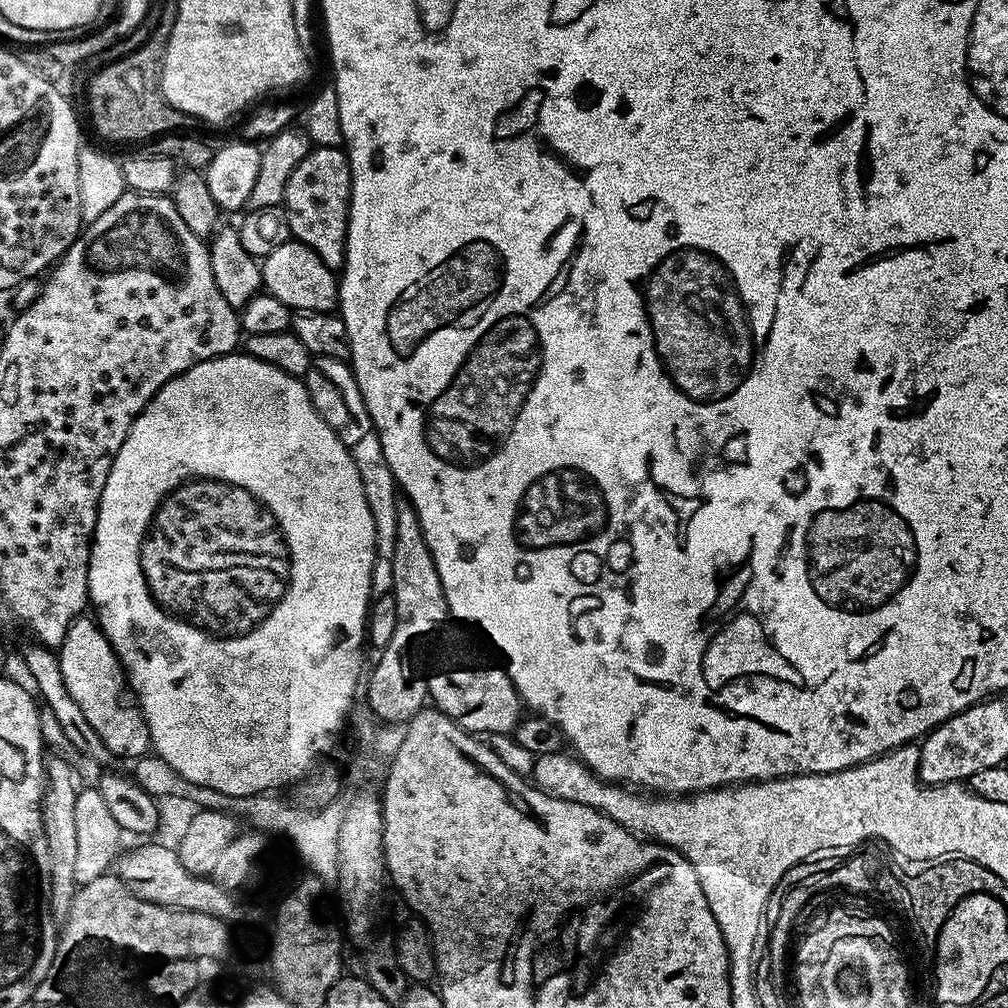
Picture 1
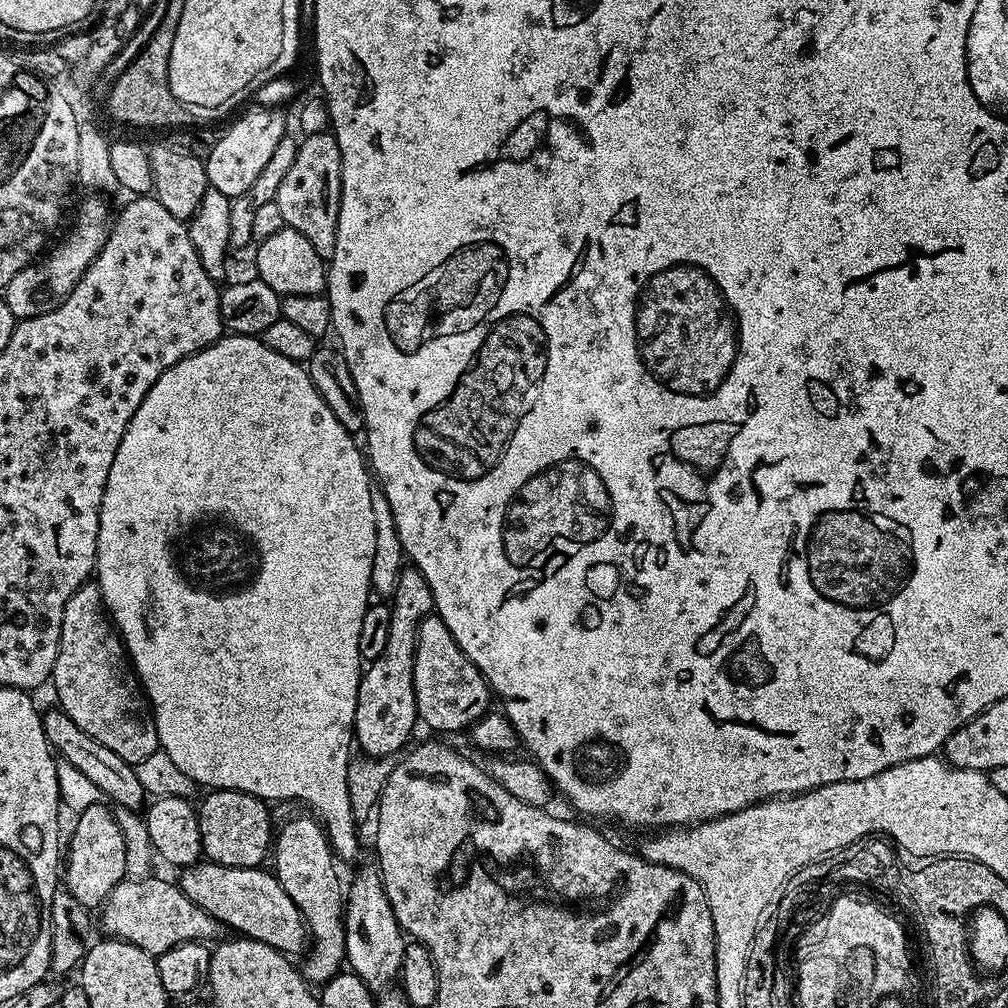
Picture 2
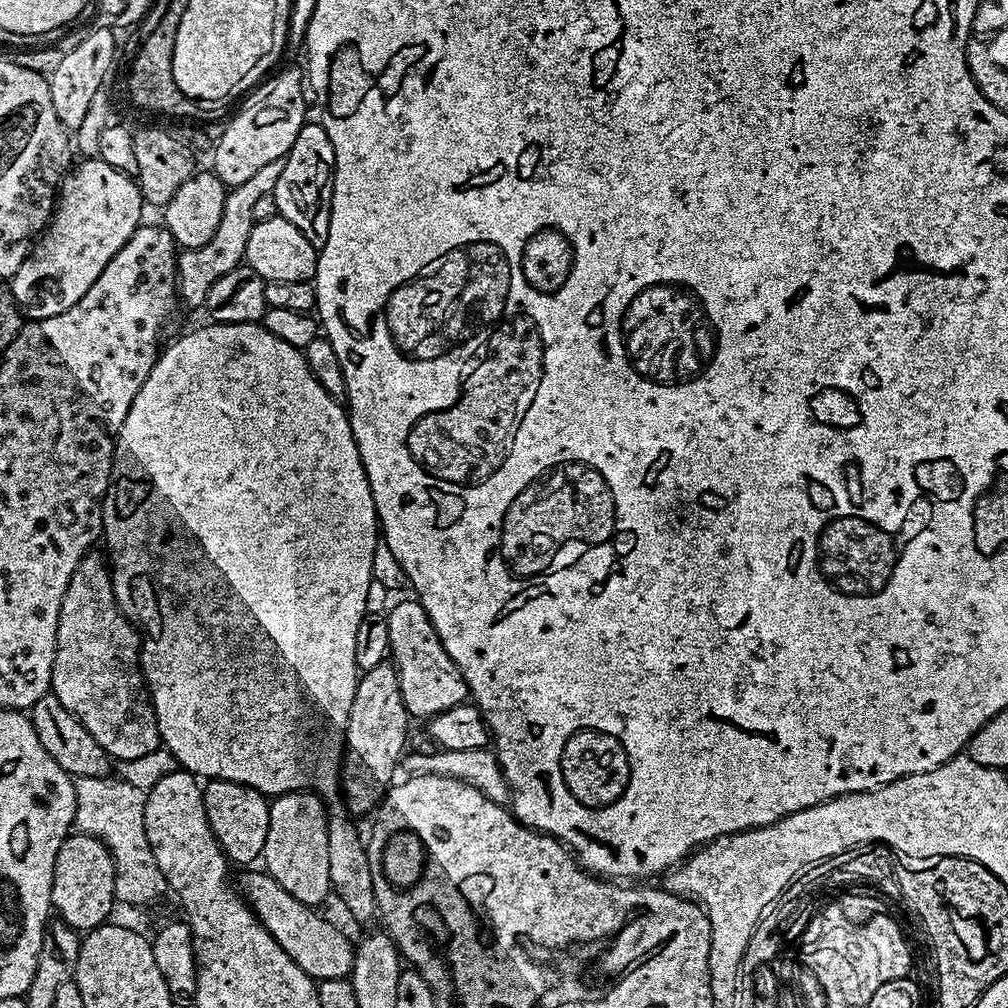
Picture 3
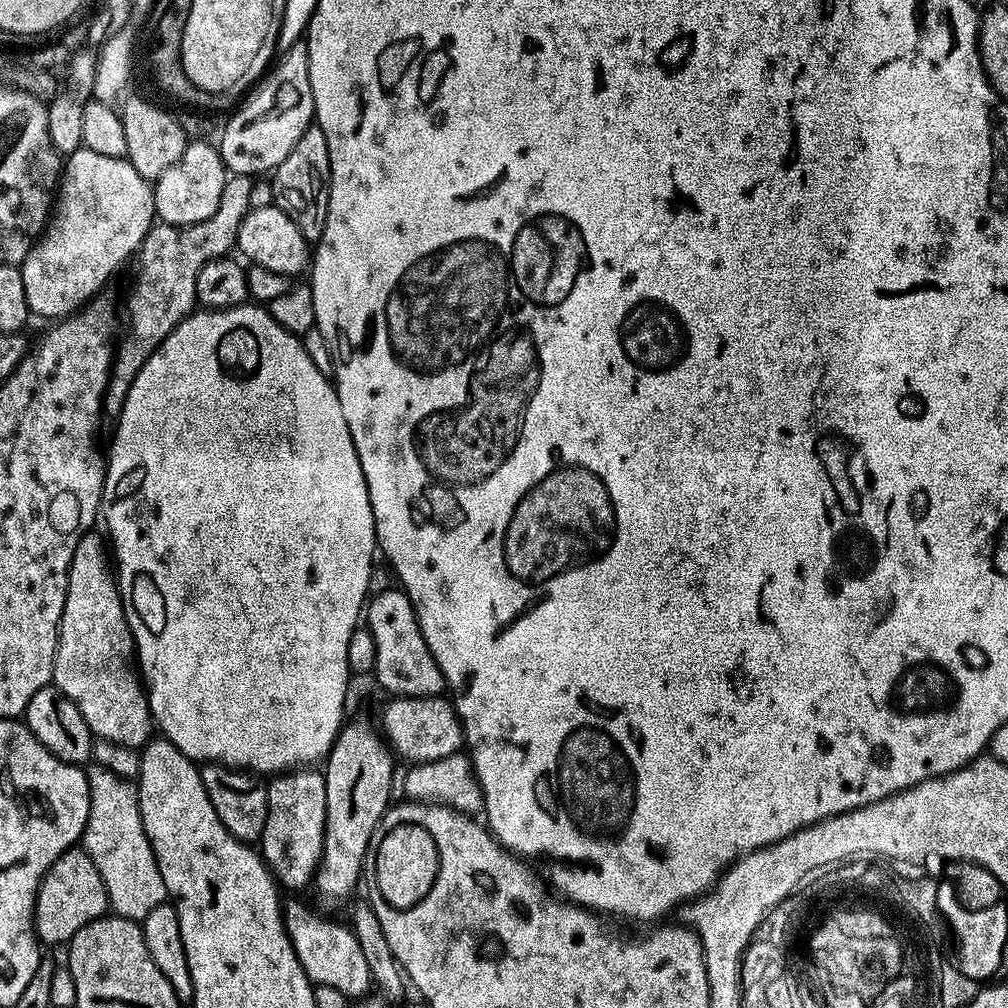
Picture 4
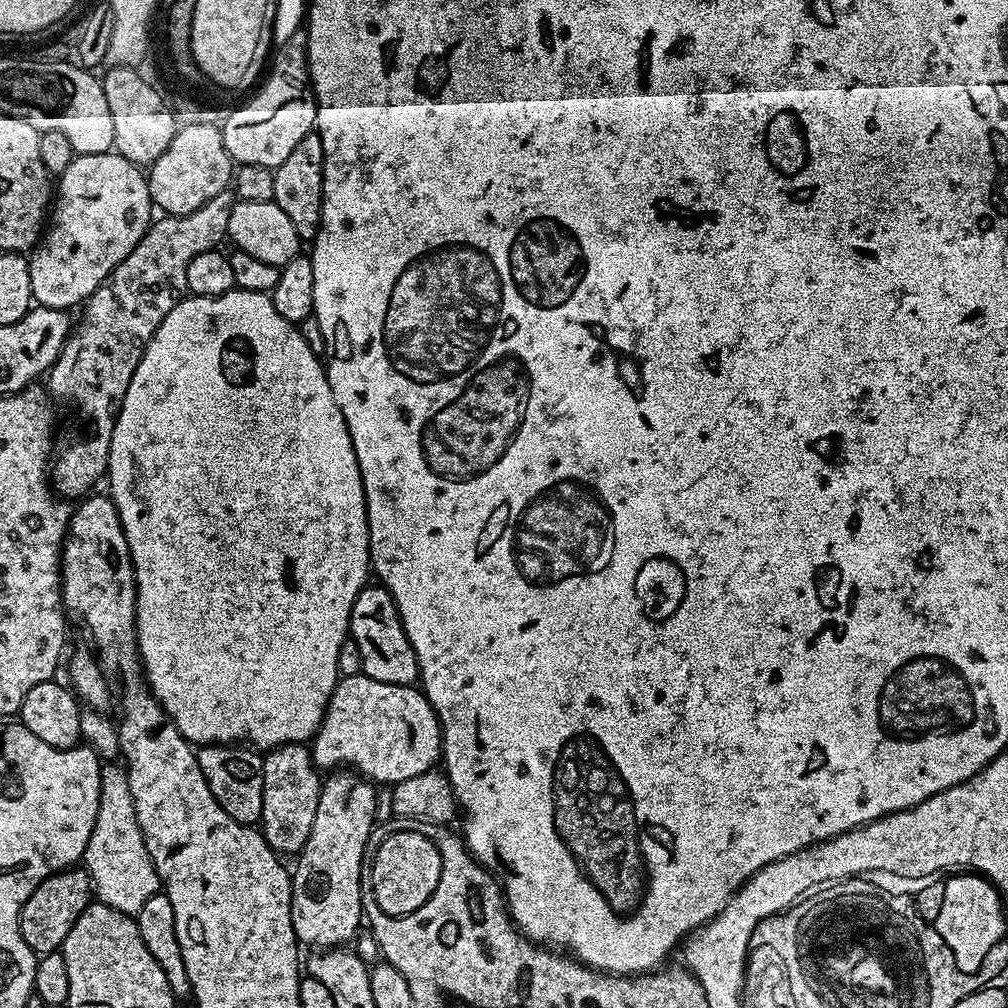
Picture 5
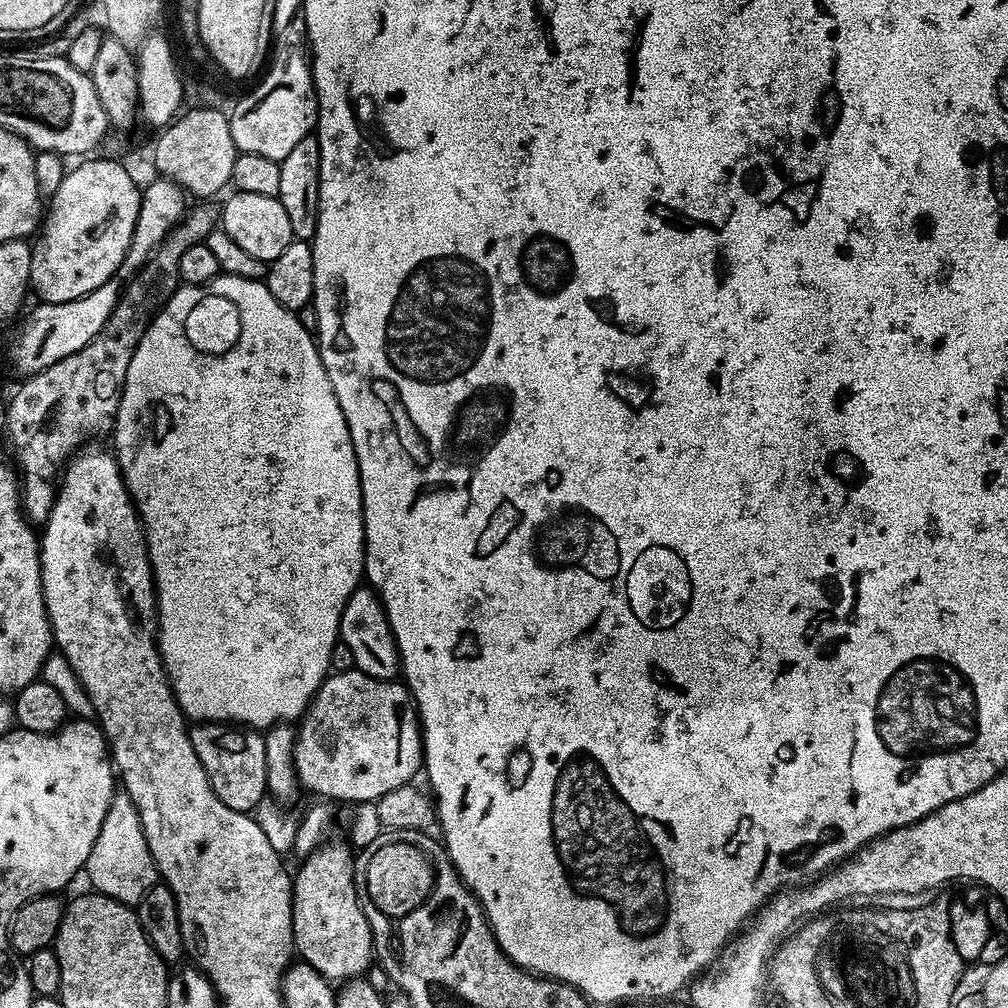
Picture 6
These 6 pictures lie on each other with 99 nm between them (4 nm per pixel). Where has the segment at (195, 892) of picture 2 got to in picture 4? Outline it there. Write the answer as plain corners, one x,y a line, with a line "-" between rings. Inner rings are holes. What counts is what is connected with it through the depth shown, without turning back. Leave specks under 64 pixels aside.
292,900
283,905
284,928
296,951
302,970
313,985
325,984
342,990
350,998
363,998
369,995
373,987
370,966
366,966
366,954
358,946
358,938
347,923
335,924
332,920
323,920
316,912
311,912
304,904

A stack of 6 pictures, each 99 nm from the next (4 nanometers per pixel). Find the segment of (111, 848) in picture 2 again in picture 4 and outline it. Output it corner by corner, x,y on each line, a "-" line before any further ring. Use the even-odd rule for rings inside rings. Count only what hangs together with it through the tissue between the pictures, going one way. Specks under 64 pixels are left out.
73,846
64,851
46,870
40,879
40,889
36,892
36,909
32,923
36,930
36,939
41,945
67,945
69,940
90,922
109,911
106,886
98,866
89,858
83,847

